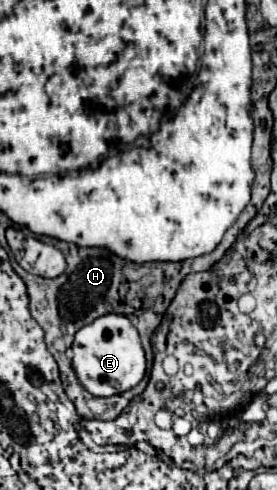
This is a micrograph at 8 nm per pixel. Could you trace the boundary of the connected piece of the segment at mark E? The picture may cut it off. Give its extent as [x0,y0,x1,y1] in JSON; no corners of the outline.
[72,313,146,397]

